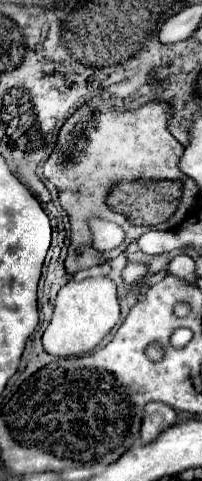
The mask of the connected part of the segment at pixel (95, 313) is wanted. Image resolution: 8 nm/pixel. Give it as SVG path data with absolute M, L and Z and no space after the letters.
M87 278L87 280L71 280L67 282L55 300L55 310L53 310L53 318L43 334L43 348L53 354L53 356L81 356L91 352L103 338L105 334L119 322L119 300L117 300L117 288L113 284L111 278Z

